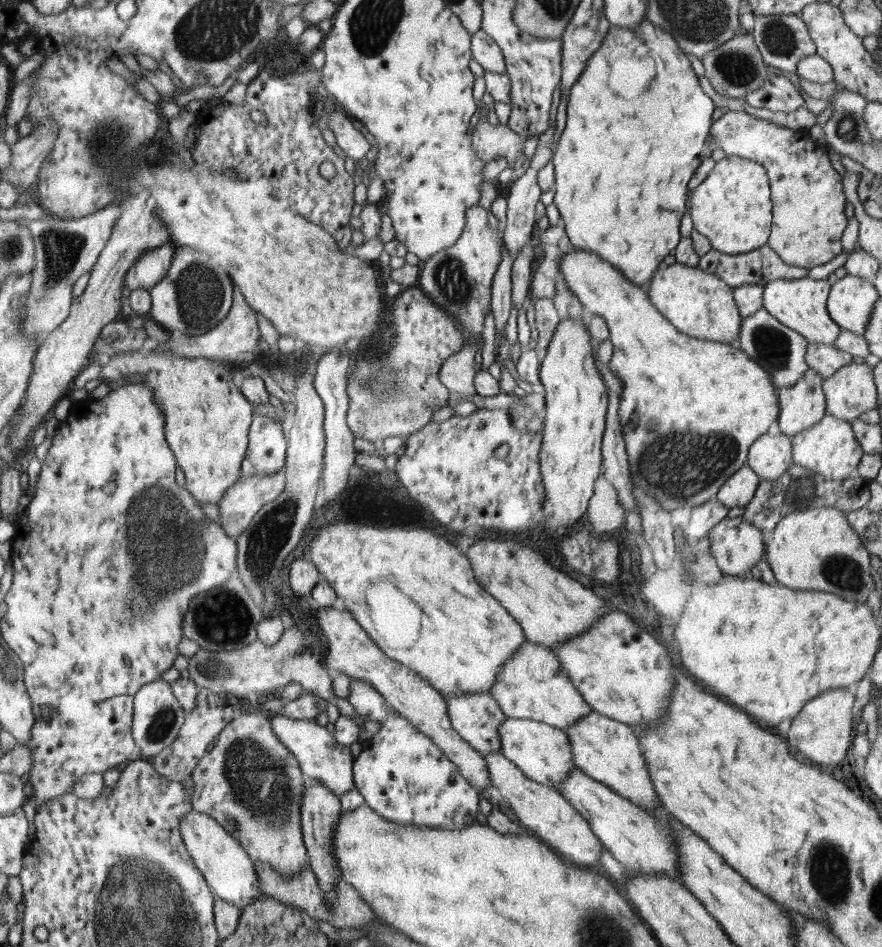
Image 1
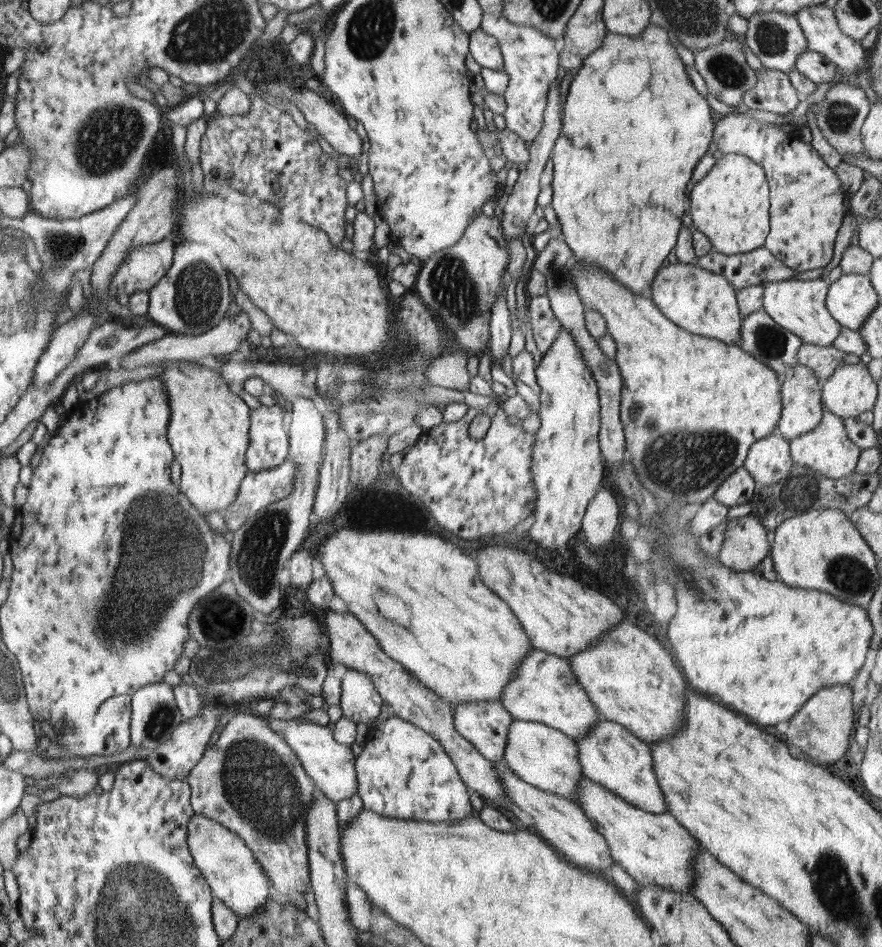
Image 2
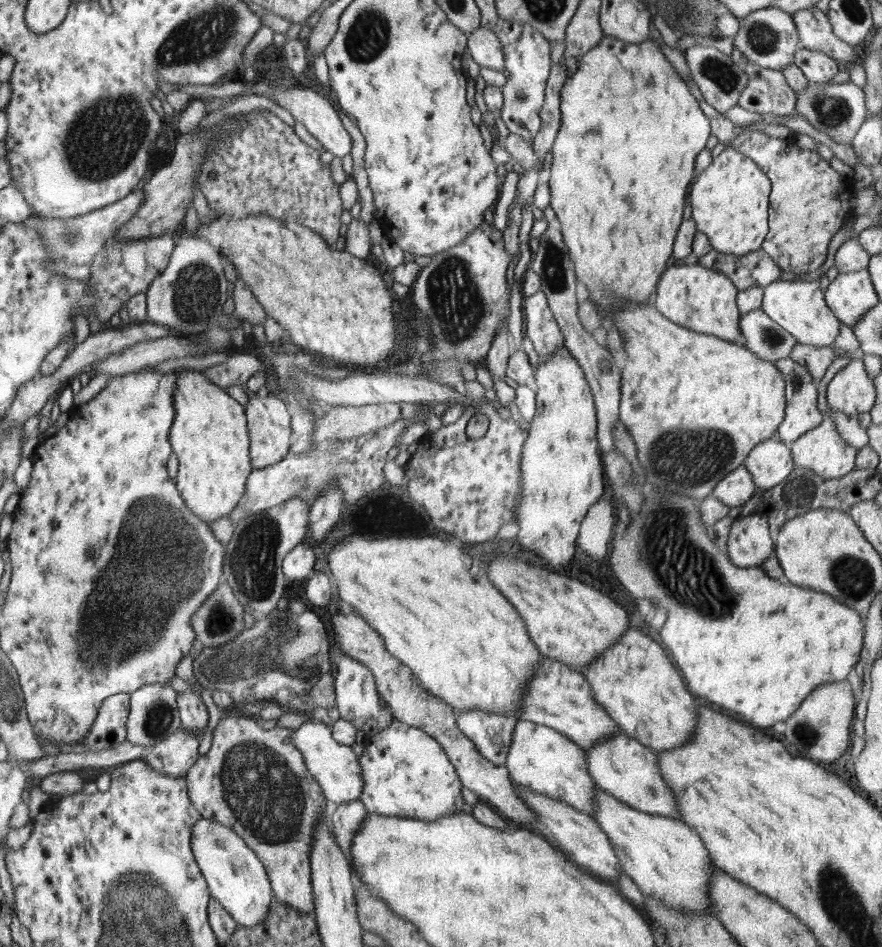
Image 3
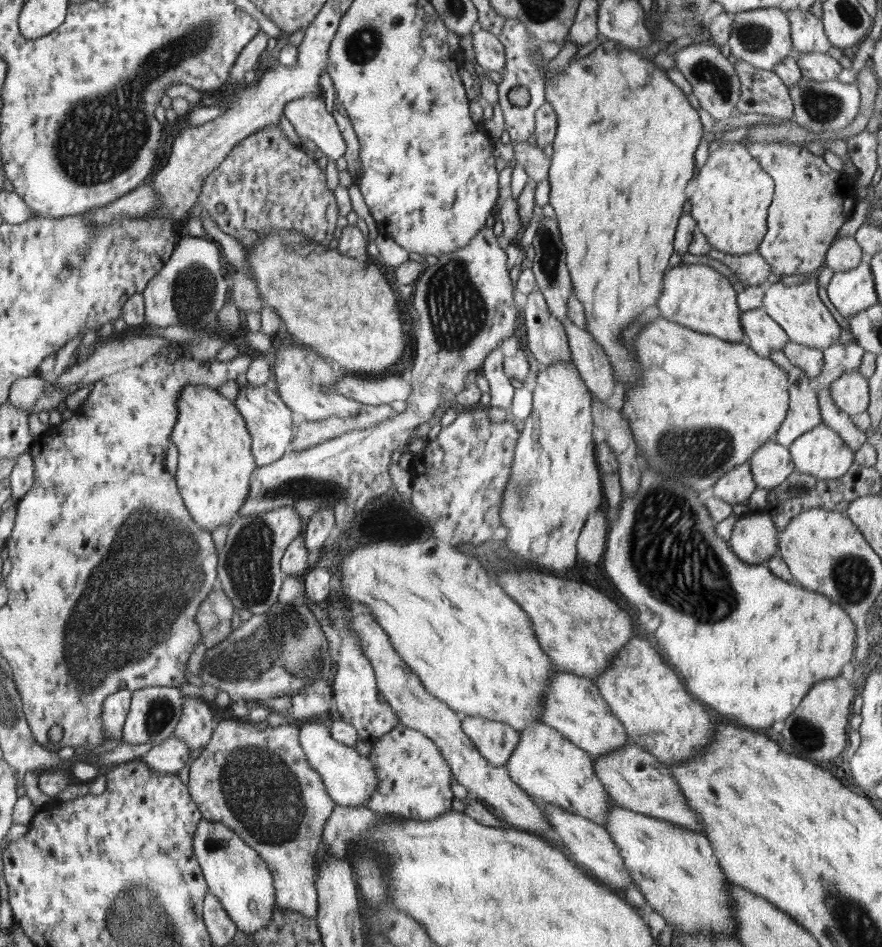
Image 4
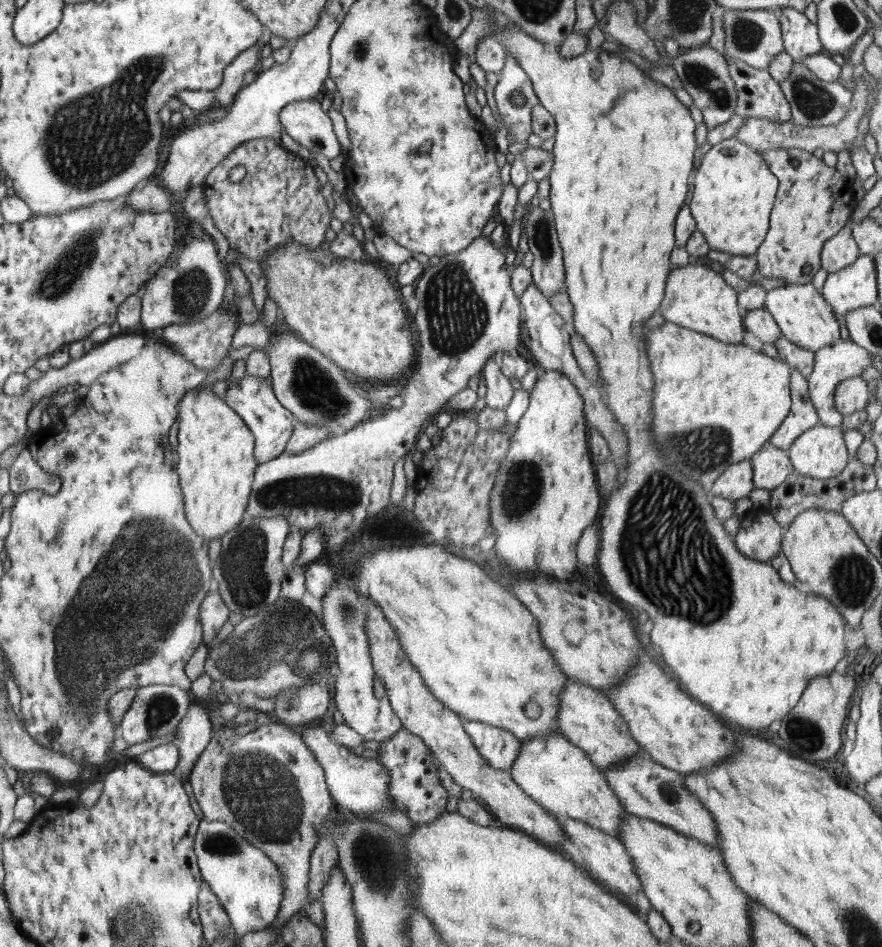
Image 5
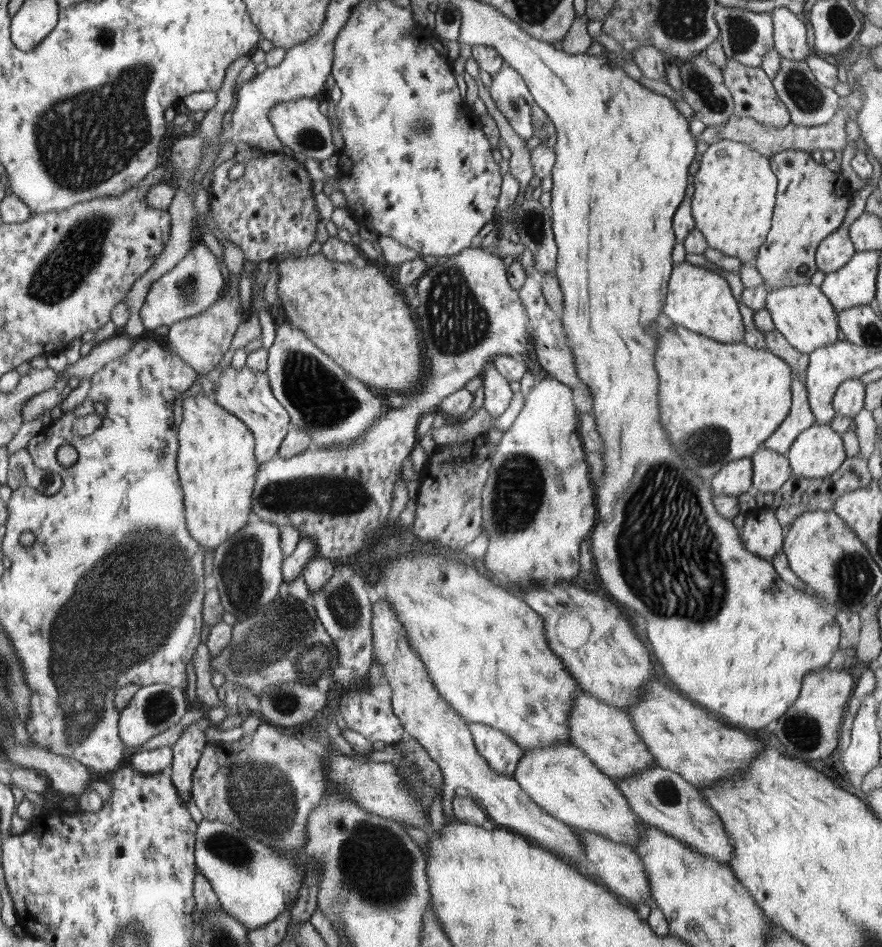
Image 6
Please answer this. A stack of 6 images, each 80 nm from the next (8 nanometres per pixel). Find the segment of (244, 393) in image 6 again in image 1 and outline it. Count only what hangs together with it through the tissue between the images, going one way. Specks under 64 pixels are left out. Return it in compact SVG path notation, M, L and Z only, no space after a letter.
M255 414L249 428L249 443L241 464L241 478L276 474L285 466L288 441L276 419Z

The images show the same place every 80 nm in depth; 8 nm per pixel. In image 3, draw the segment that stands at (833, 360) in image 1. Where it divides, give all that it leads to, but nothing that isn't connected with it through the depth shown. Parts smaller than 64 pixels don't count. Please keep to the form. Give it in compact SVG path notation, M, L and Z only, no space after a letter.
M798 342L789 355L791 360L808 369L814 380L820 380L826 374L835 356L833 347L815 347Z

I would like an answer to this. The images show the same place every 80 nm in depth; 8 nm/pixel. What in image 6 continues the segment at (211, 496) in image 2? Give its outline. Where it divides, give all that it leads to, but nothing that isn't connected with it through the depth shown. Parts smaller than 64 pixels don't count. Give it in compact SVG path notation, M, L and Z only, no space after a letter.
M189 393L182 402L183 419L178 428L177 470L183 488L183 506L189 533L206 551L215 552L230 535L238 532L254 519L252 495L256 482L258 464L255 457L254 435L237 416L223 406L211 402L206 395Z

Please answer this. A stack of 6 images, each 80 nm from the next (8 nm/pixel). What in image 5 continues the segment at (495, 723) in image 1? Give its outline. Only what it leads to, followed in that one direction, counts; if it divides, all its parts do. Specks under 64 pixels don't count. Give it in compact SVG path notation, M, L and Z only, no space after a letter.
M463 720L463 726L474 747L488 761L490 767L511 771L521 749L521 742L514 734L482 722Z

